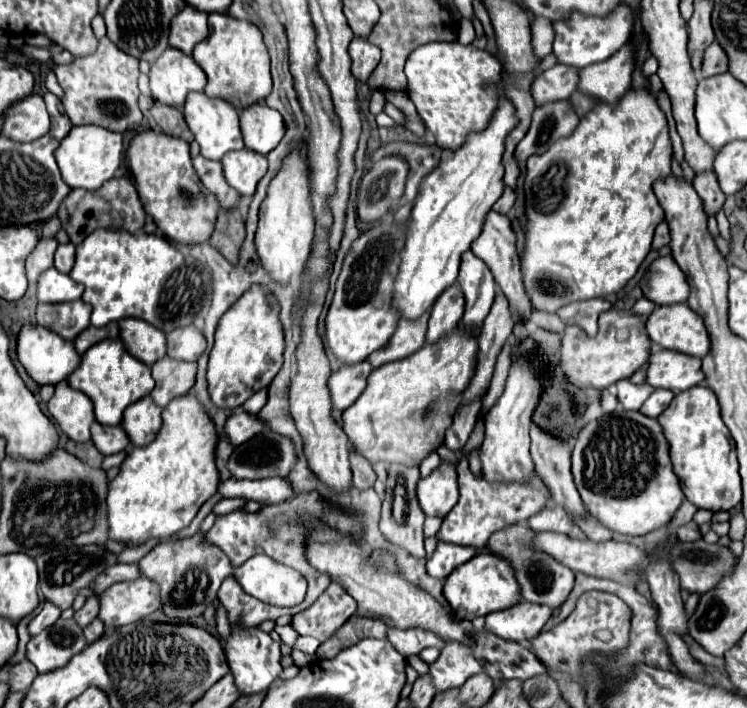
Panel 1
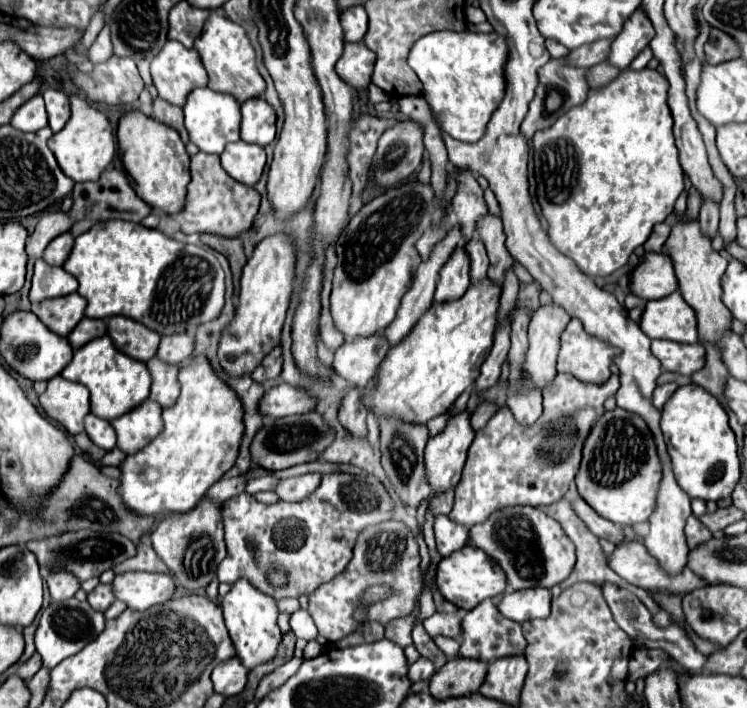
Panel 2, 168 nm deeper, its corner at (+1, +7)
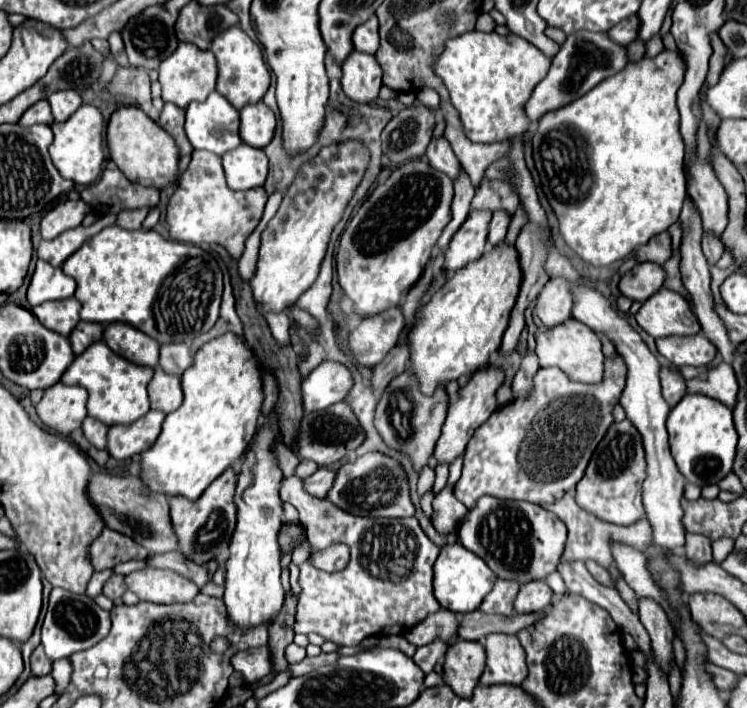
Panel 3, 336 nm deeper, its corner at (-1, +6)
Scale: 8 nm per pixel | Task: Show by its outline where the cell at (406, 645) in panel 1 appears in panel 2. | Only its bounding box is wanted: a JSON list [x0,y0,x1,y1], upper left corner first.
[422,613,462,639]

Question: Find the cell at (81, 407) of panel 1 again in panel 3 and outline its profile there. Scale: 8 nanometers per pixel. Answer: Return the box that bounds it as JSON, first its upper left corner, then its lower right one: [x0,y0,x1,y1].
[36,382,88,436]

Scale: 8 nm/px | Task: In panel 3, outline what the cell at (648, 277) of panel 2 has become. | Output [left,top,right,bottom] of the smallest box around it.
[618,262,664,302]

